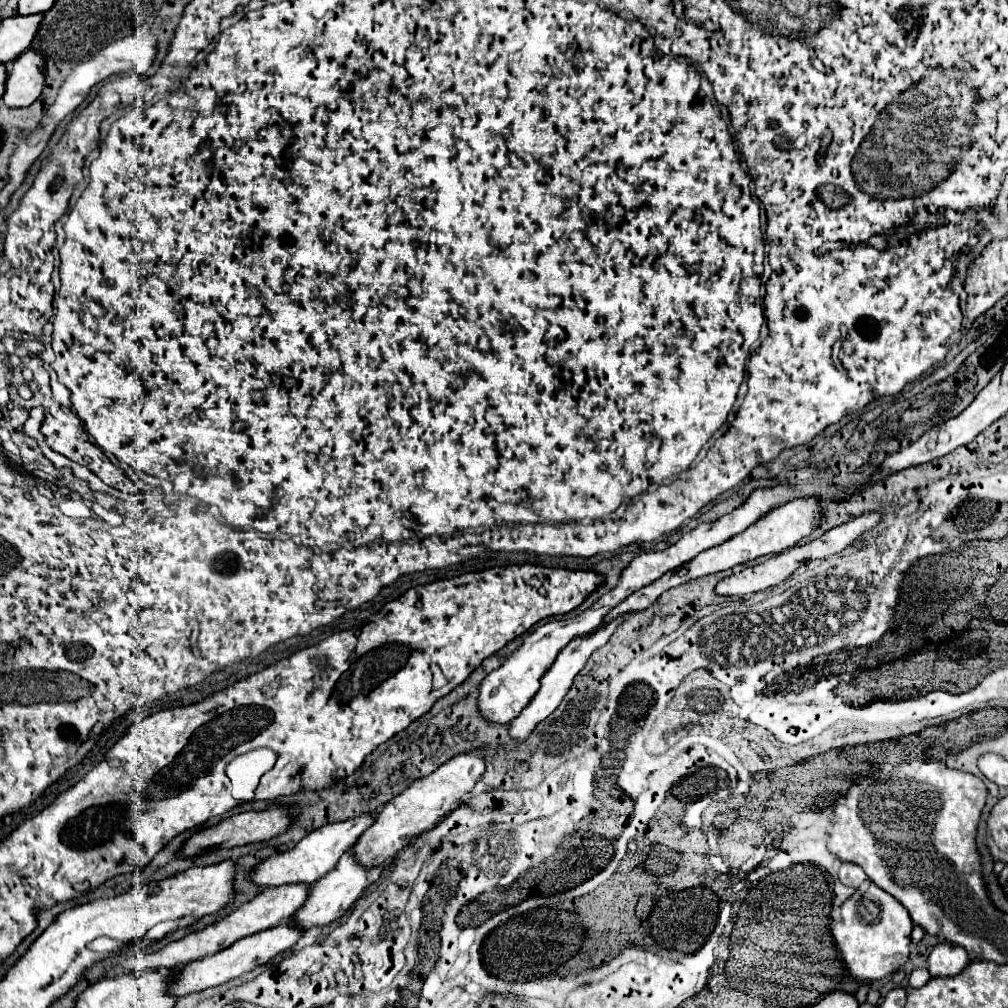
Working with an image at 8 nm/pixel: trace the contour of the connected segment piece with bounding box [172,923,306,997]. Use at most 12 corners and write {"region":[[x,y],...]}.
{"region":[[294,923],[254,933],[184,965],[176,997],[250,973],[294,947]]}

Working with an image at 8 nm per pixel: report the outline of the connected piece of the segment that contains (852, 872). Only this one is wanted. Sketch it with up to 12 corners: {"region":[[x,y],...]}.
{"region":[[842,863],[838,877],[844,885],[858,889],[866,879],[862,867]]}

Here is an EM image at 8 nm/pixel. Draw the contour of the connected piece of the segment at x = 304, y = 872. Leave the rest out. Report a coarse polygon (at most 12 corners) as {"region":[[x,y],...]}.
{"region":[[376,813],[326,823],[254,869],[256,885],[314,883]]}

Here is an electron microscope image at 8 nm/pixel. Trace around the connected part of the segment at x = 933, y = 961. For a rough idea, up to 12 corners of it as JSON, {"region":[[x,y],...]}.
{"region":[[938,943],[928,955],[932,977],[968,967],[960,945]]}

